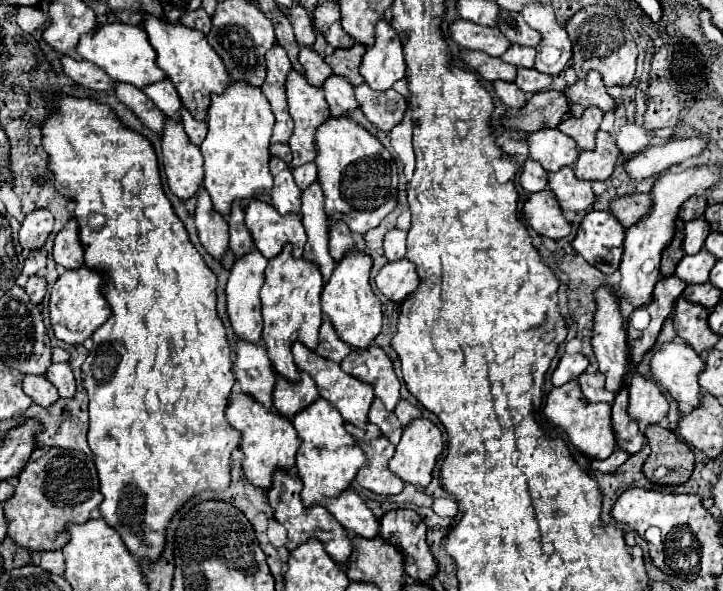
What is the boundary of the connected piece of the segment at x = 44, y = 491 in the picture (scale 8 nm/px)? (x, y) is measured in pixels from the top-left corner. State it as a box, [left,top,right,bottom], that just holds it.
[4,448,102,550]

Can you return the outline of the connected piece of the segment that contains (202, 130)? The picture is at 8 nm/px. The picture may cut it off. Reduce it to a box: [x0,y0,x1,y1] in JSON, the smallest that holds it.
[142,14,230,146]

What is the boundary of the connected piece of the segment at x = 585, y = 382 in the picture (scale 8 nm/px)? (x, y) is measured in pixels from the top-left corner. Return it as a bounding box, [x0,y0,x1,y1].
[578,372,614,404]

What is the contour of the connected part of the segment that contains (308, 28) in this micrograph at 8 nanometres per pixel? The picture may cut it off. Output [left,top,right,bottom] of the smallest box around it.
[280,2,316,46]

